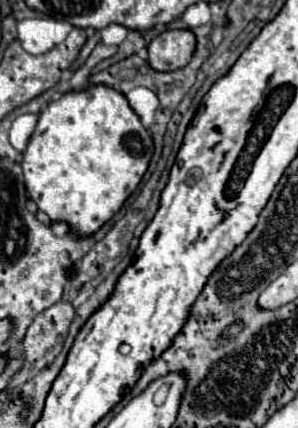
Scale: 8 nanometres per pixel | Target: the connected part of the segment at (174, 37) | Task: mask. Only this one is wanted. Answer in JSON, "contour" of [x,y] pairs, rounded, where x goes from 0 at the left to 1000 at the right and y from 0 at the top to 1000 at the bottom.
{"contour":[[[564,68],[497,105],[497,147],[523,166],[584,166],[617,157],[658,114],[658,86],[638,68]]]}

